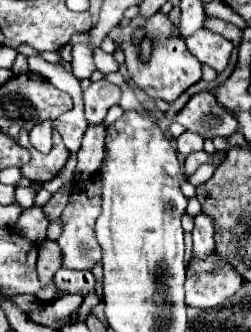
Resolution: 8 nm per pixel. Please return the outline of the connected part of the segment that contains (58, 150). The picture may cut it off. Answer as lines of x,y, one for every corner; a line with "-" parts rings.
53,130
53,148
49,154
41,154
35,148
31,148
29,152
31,152
31,162
27,166
23,166
21,172
33,184
43,184
43,182
49,182
51,178
55,178
69,158
69,150
63,144
57,130

